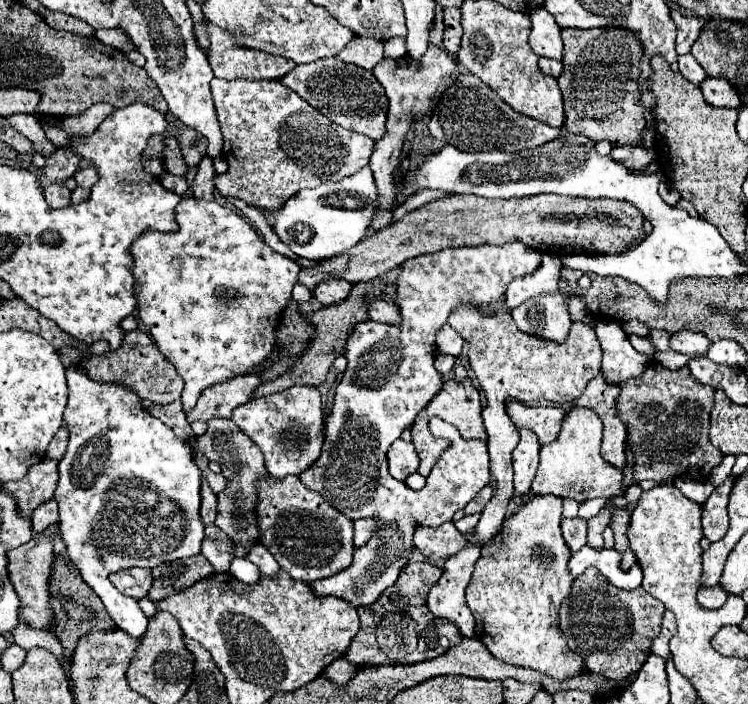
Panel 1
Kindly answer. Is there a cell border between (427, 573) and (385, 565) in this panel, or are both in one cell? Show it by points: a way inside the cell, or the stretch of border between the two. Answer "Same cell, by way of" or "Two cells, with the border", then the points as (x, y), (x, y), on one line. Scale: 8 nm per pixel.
Two cells, with the border (357, 609), (361, 606), (374, 604), (375, 600), (380, 598), (383, 590), (386, 590), (397, 581), (399, 572), (409, 561)

